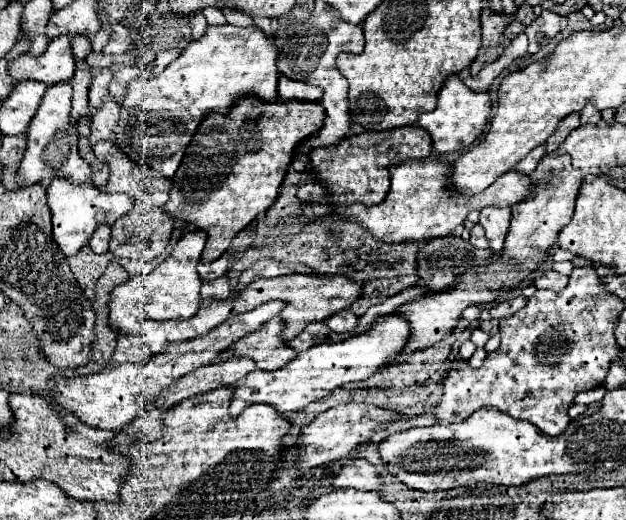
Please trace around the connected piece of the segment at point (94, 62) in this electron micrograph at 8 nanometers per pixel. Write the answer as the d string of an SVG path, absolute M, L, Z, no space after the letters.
M91 52L86 57L86 63L89 67L110 67L113 64L113 57L101 53Z

